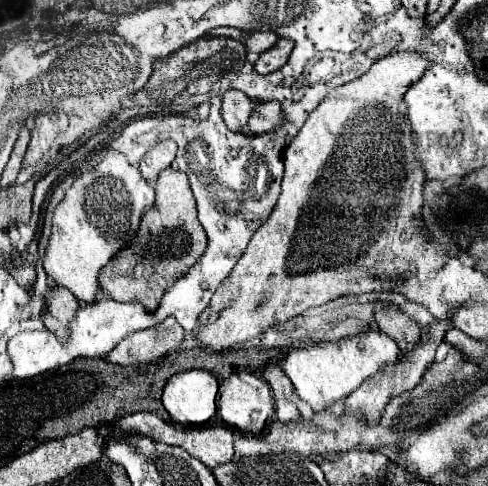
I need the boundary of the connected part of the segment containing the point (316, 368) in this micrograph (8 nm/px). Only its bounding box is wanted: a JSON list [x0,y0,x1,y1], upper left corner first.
[280,332,402,412]

